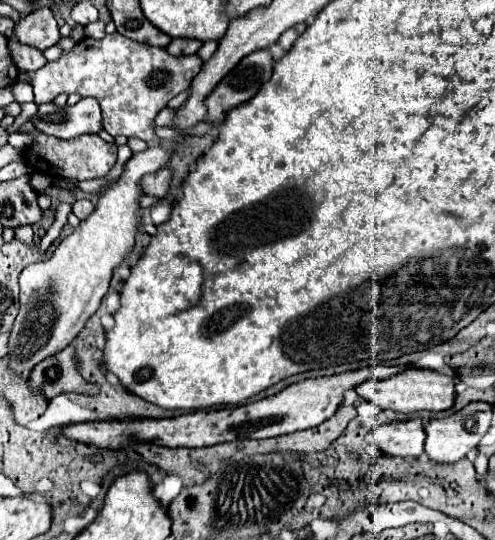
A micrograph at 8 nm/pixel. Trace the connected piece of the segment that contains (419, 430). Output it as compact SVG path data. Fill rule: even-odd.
M409 419L401 423L387 423L373 429L375 445L383 455L417 459L423 455L425 431L421 419Z

